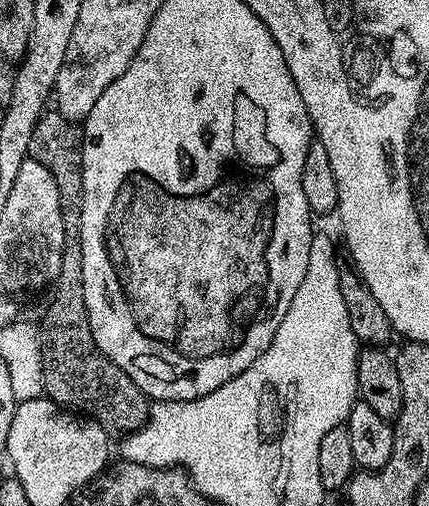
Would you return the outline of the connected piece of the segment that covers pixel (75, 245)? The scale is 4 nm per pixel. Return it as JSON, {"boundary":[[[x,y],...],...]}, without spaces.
{"boundary":[[[55,110],[46,111],[35,126],[35,134],[31,134],[29,159],[47,166],[51,170],[51,178],[55,178],[55,186],[59,189],[59,206],[63,210],[63,226],[65,227],[65,245],[63,246],[63,262],[52,285],[53,297],[45,308],[45,317],[39,320],[41,330],[41,363],[39,365],[39,384],[45,387],[44,395],[66,410],[76,410],[99,426],[103,426],[110,434],[128,434],[144,426],[149,418],[150,401],[145,392],[115,362],[111,362],[99,350],[95,338],[91,334],[87,302],[83,298],[83,250],[81,249],[81,207],[83,206],[83,128],[80,123],[63,118]]]}

